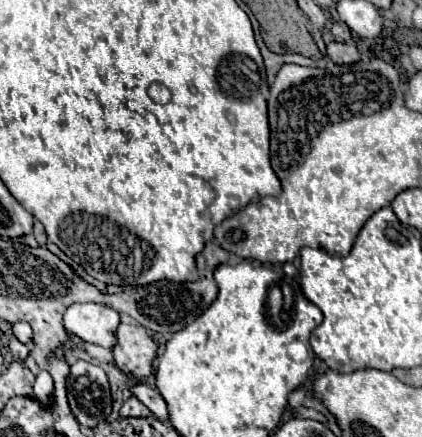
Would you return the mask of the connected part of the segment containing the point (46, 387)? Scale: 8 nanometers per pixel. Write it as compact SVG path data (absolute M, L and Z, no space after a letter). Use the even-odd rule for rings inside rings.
M41 370L37 374L37 380L35 380L35 398L41 402L41 404L49 404L51 402L51 394L53 394L53 378L49 372Z

